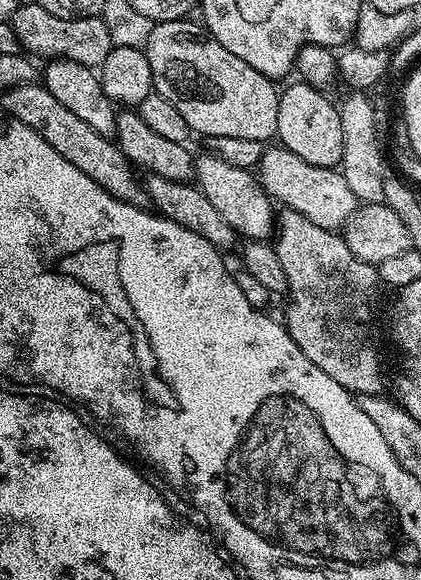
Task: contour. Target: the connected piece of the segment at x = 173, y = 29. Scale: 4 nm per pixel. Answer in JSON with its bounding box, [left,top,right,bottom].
[144,18,279,142]

